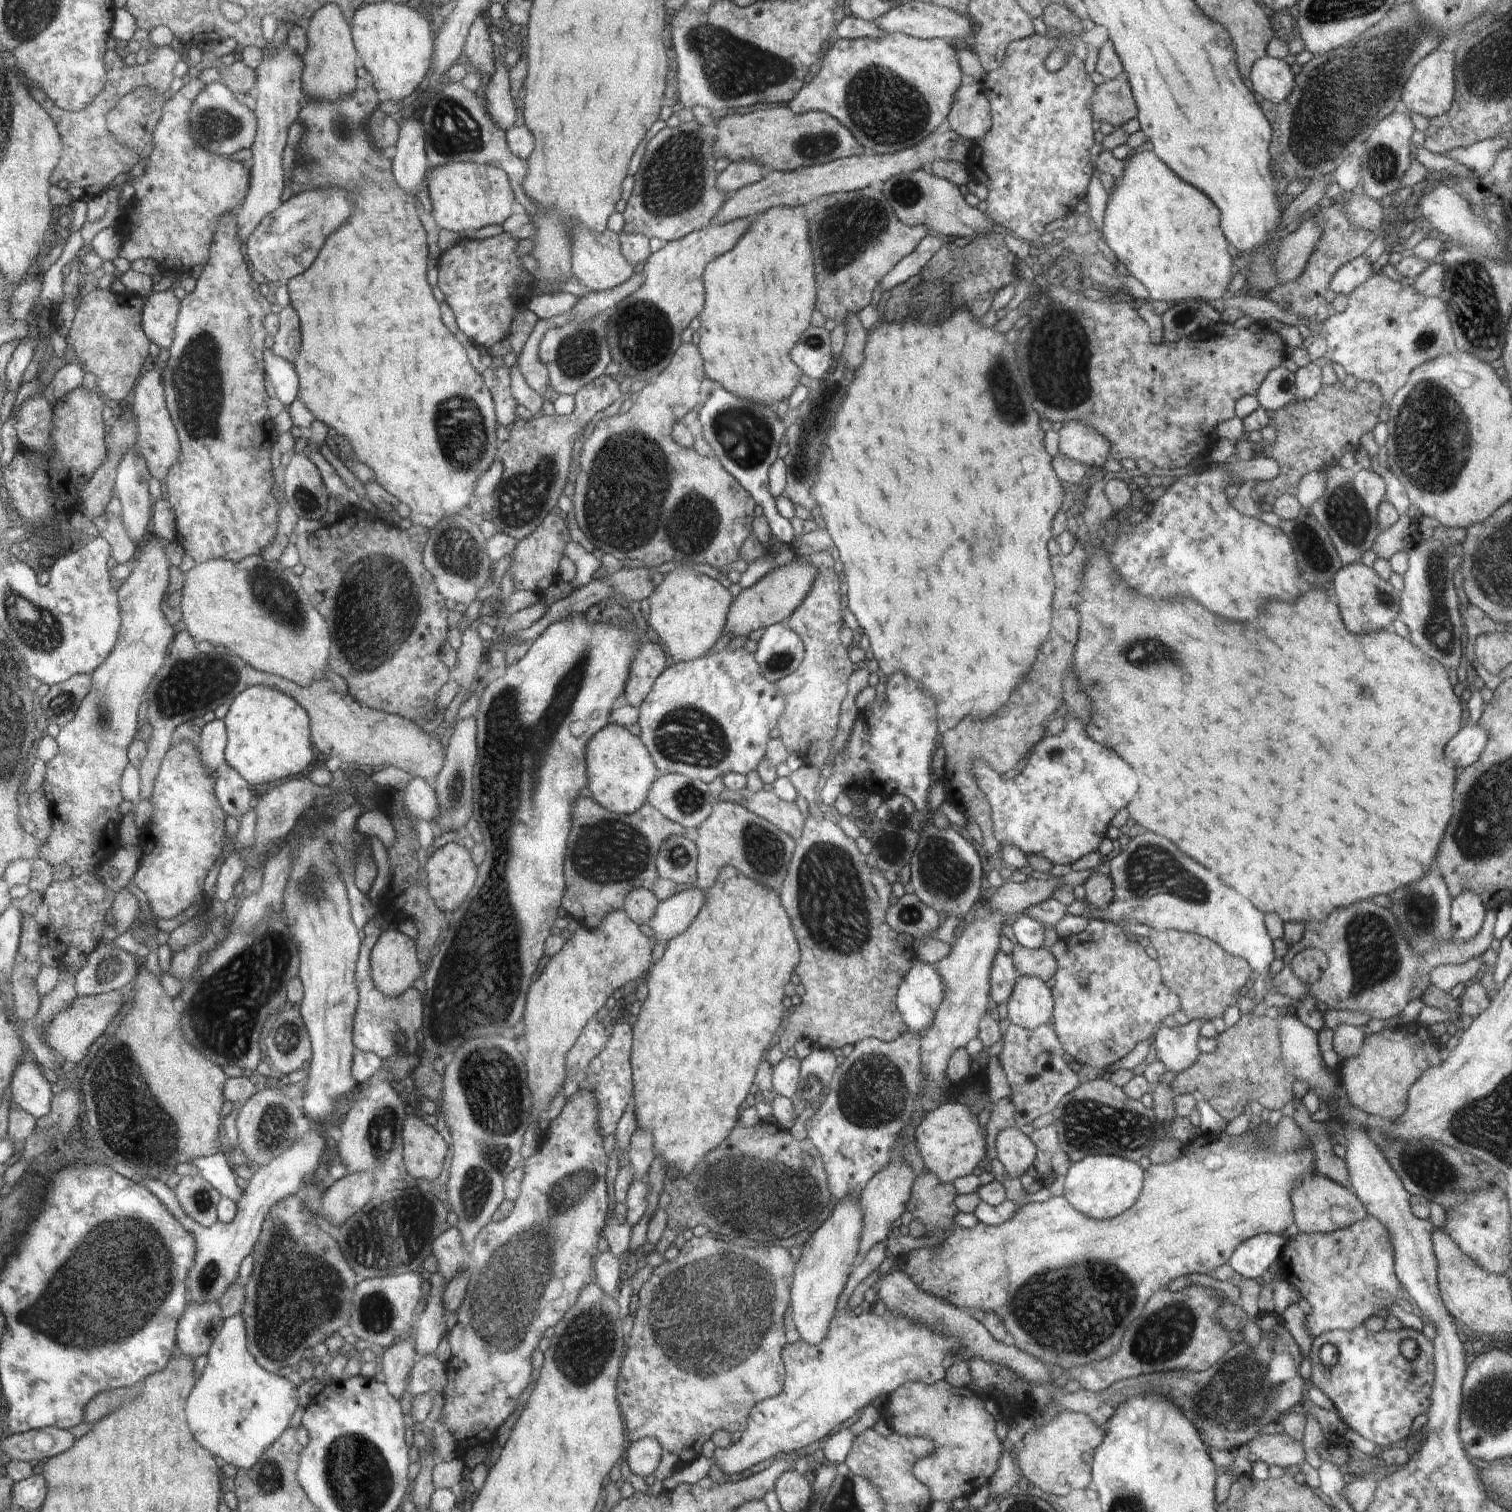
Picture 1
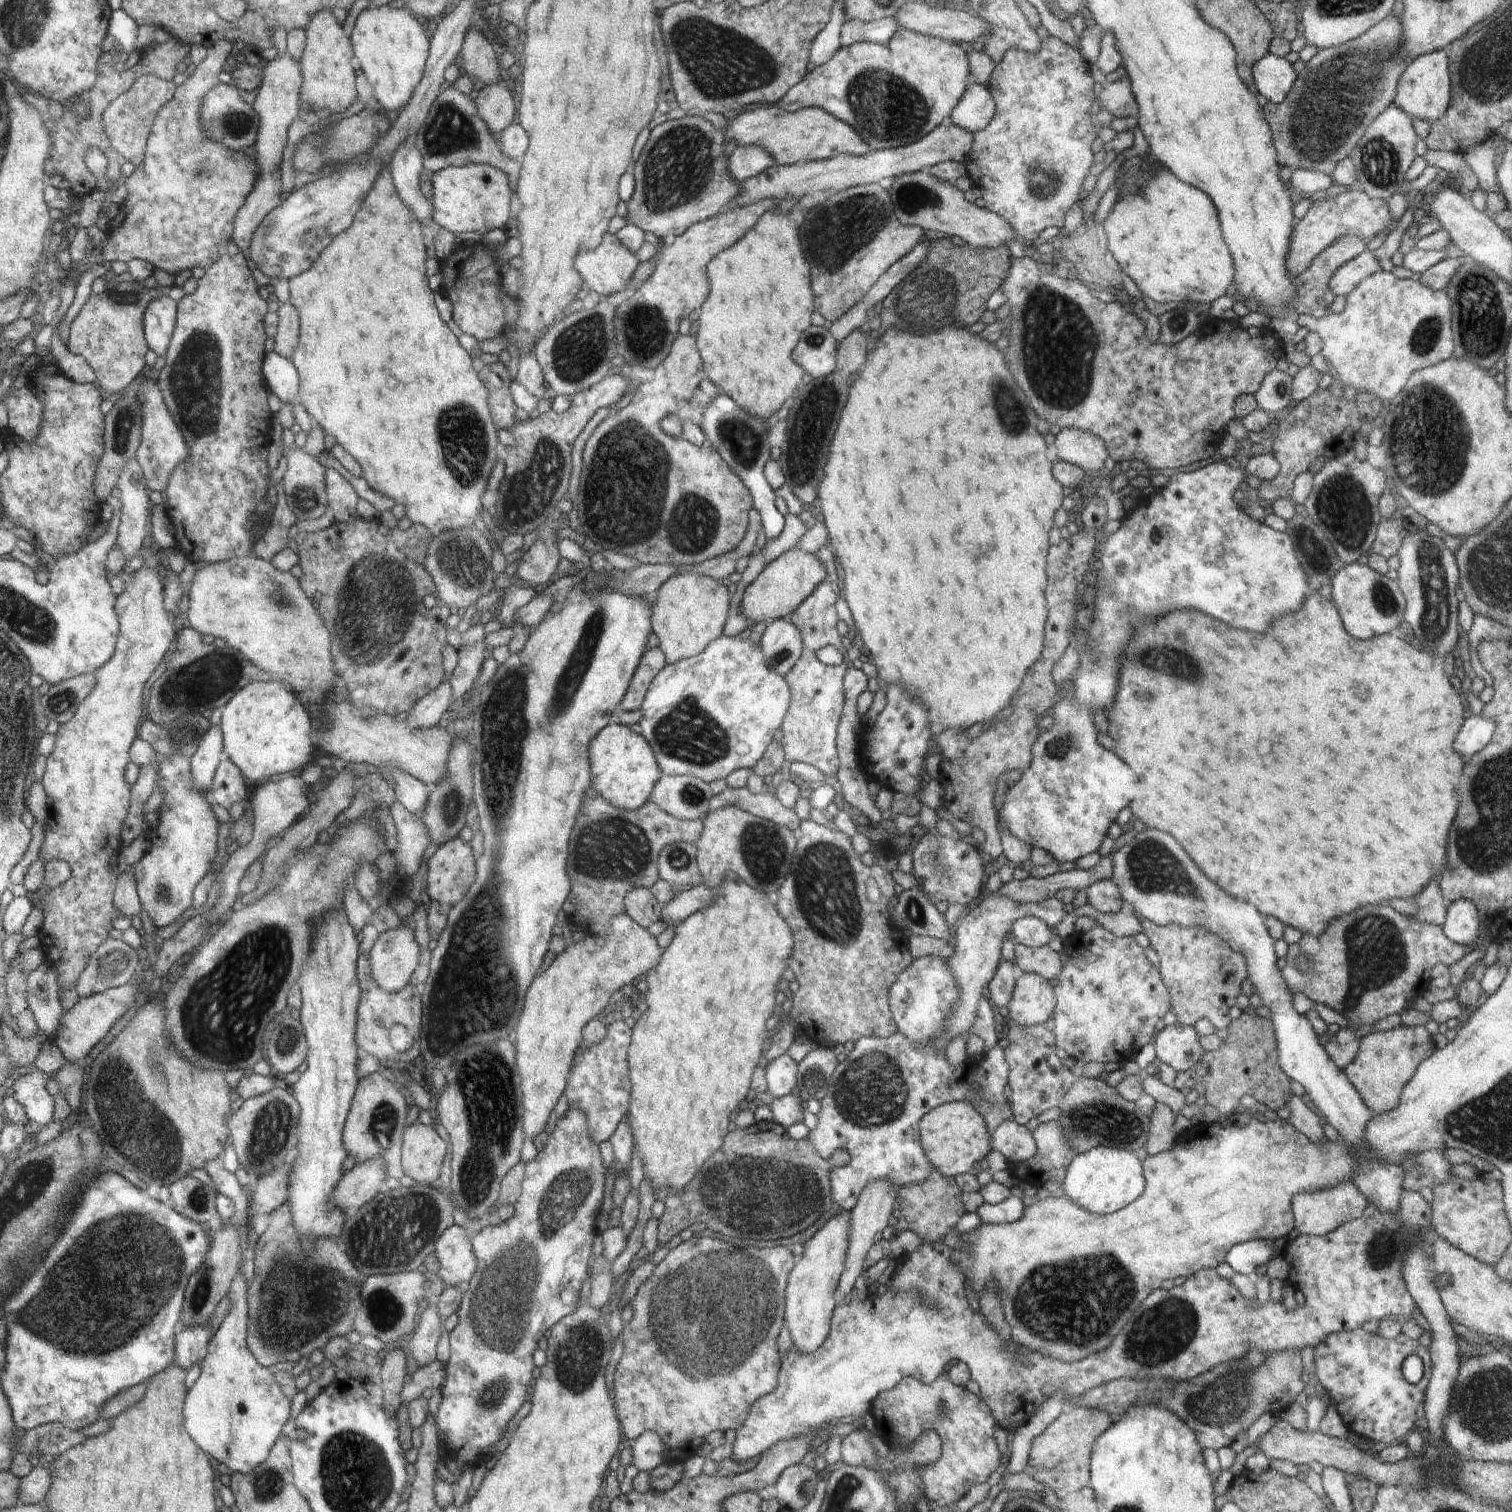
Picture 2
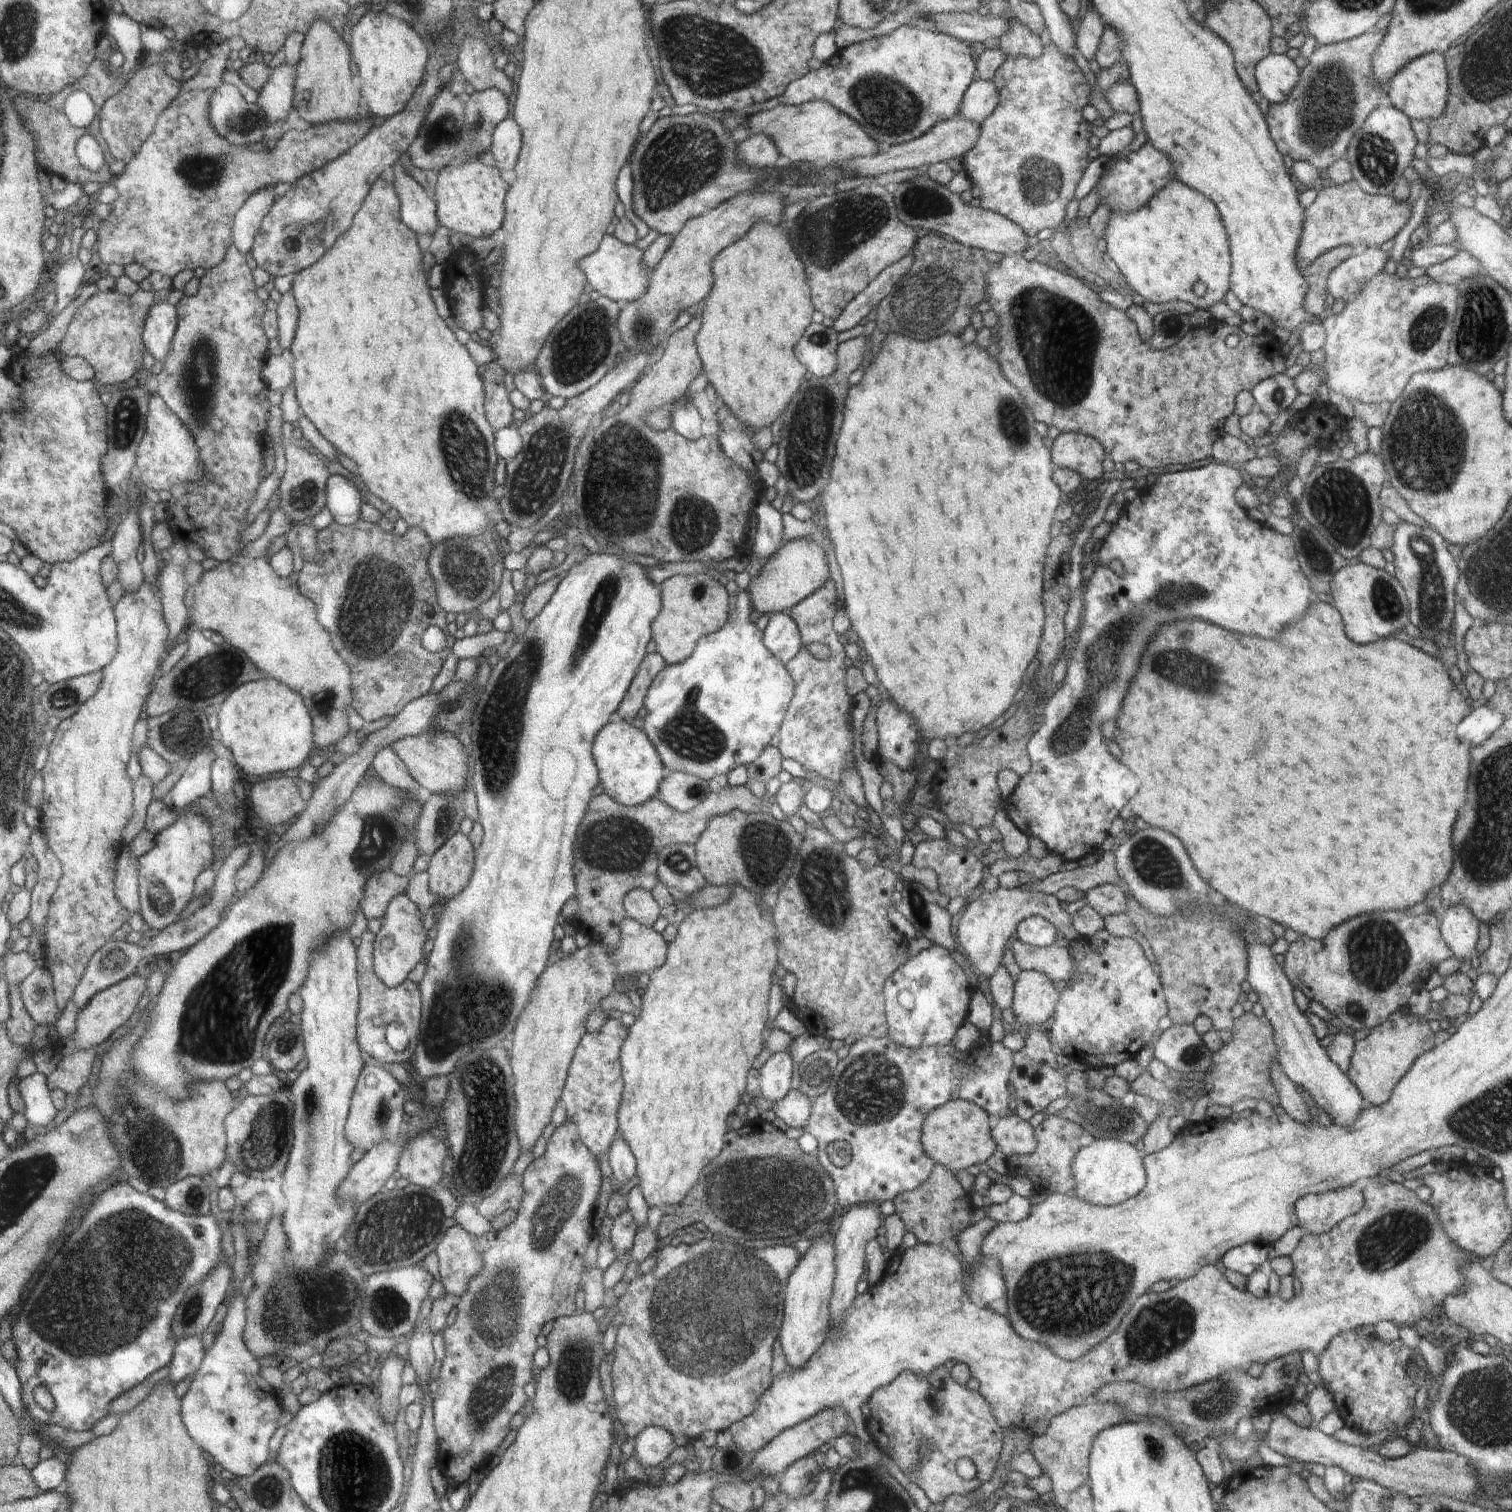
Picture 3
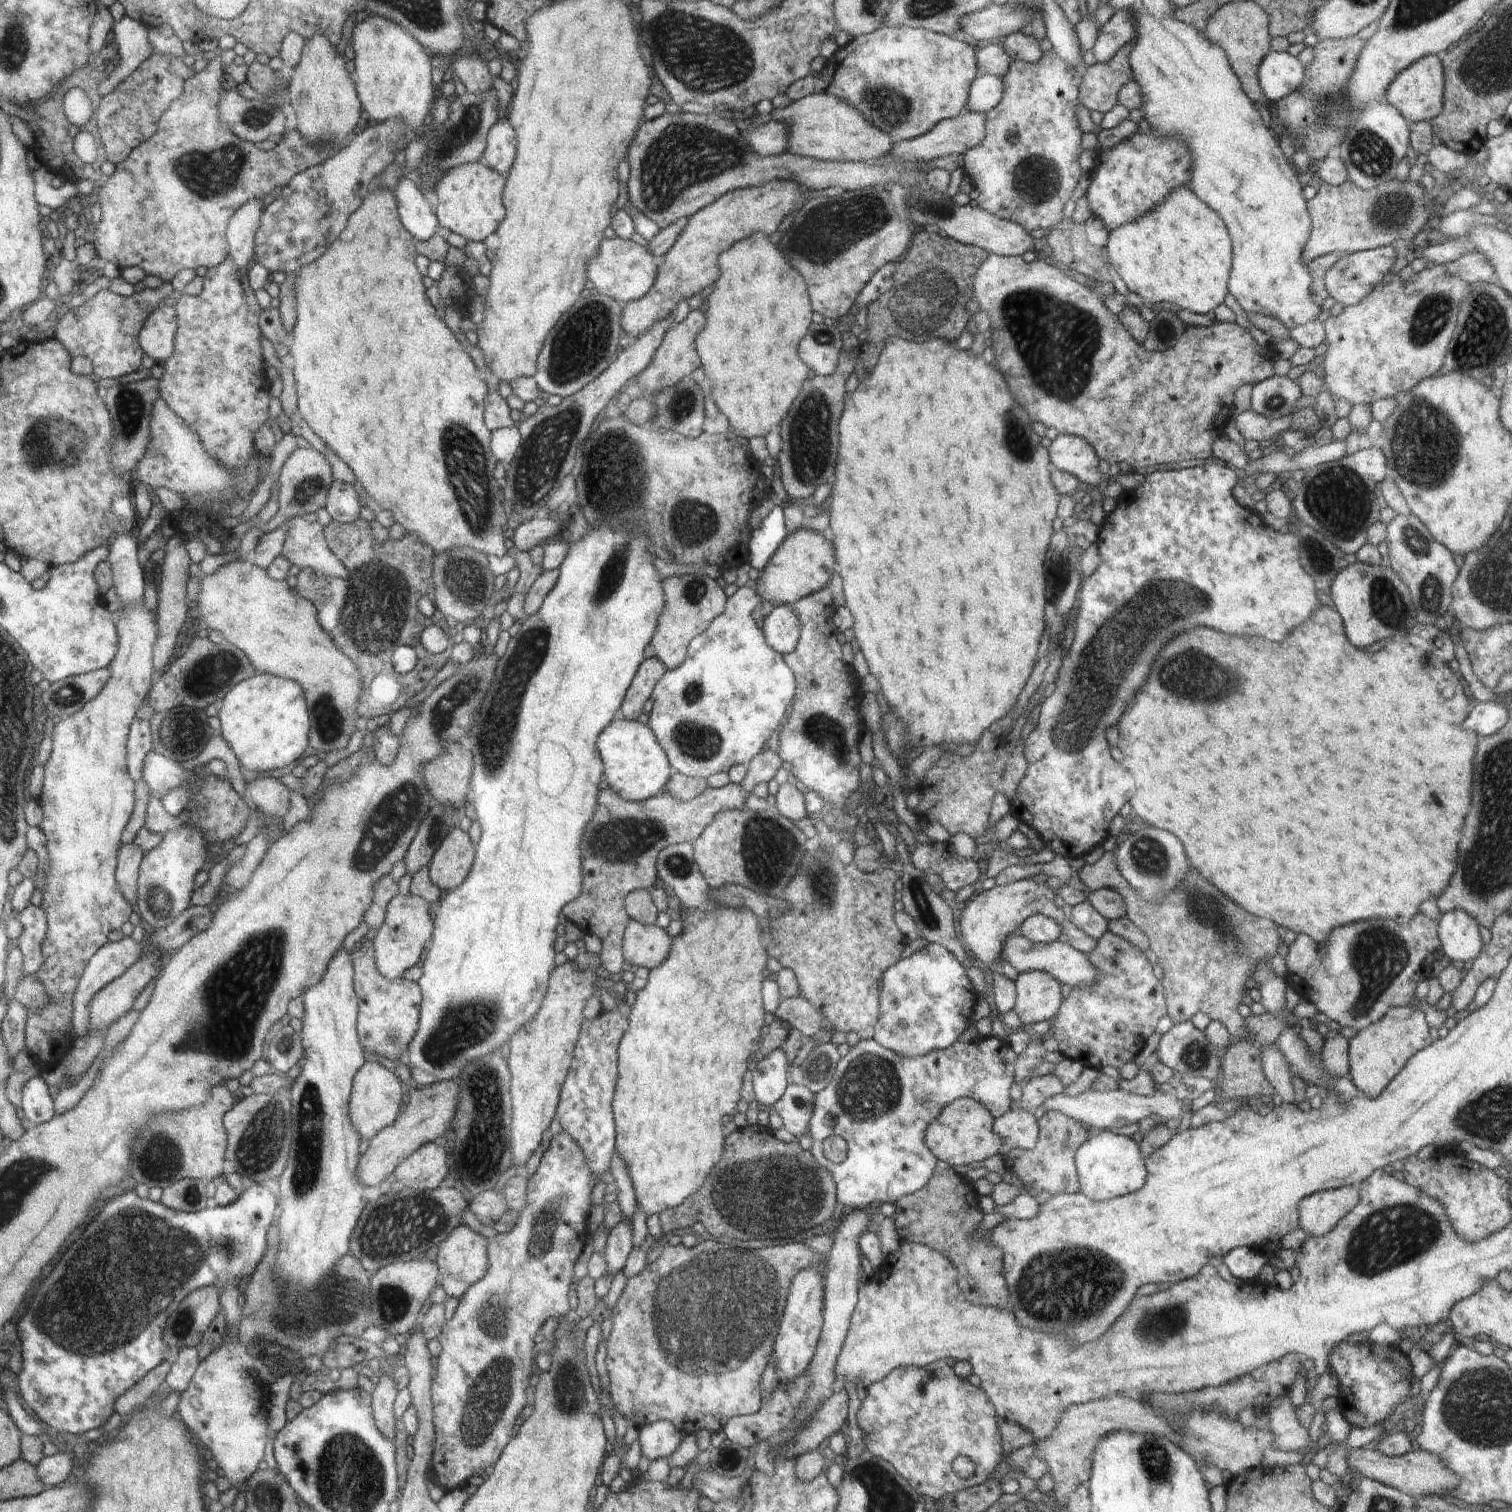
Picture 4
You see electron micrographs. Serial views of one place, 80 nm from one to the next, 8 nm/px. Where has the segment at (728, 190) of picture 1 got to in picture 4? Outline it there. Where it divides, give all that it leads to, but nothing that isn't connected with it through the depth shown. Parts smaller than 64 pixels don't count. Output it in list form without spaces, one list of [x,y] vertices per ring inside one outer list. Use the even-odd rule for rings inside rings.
[[[768,121],[748,132],[753,150],[760,155],[779,157],[787,150],[787,127],[783,123]]]

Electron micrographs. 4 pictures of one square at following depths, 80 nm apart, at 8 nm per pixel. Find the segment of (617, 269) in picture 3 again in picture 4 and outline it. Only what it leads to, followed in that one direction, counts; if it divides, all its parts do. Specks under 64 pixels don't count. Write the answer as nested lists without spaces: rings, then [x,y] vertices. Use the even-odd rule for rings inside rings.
[[[620,237],[605,238],[601,242],[600,252],[588,264],[594,292],[613,298],[623,305],[638,301],[649,292],[657,278],[658,269],[658,264],[645,243],[638,238],[630,241]]]

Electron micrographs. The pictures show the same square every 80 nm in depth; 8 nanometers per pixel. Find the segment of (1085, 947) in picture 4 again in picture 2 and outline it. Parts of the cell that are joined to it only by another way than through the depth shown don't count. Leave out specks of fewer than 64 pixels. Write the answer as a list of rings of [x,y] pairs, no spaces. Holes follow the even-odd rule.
[[[987,892],[976,906],[961,916],[954,941],[955,951],[948,959],[953,976],[960,983],[961,1001],[957,1002],[956,1012],[949,1018],[949,1022],[945,1026],[945,1033],[942,1033],[941,1037],[934,1037],[933,1041],[929,1042],[932,1047],[945,1052],[946,1046],[956,1036],[970,1034],[972,1023],[976,1018],[978,1003],[984,998],[984,990],[989,988],[989,982],[993,980],[1001,964],[1002,940],[1010,934],[1010,928],[1013,928],[1015,922],[1022,917],[1036,917],[1055,930],[1056,925],[1066,915],[1062,906],[1063,902],[1060,902],[1055,896],[1048,902],[1023,903],[1014,902],[1014,899],[1002,895],[1000,892],[995,894]]]

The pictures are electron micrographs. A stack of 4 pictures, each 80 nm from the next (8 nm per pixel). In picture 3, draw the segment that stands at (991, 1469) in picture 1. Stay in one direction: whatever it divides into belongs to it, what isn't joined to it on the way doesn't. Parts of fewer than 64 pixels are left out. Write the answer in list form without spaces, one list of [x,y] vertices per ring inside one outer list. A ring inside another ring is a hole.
[[[944,1365],[937,1367],[930,1375],[921,1379],[911,1370],[905,1370],[890,1385],[874,1392],[867,1413],[867,1429],[875,1446],[895,1460],[911,1481],[924,1491],[930,1502],[944,1502],[952,1494],[968,1494],[976,1491],[983,1483],[992,1479],[998,1468],[1002,1452],[1002,1429],[992,1416],[993,1409],[980,1392],[968,1390],[966,1385],[958,1383],[952,1370]],[[969,1458],[976,1467],[976,1474],[971,1480],[962,1479],[956,1473],[956,1461]]]

